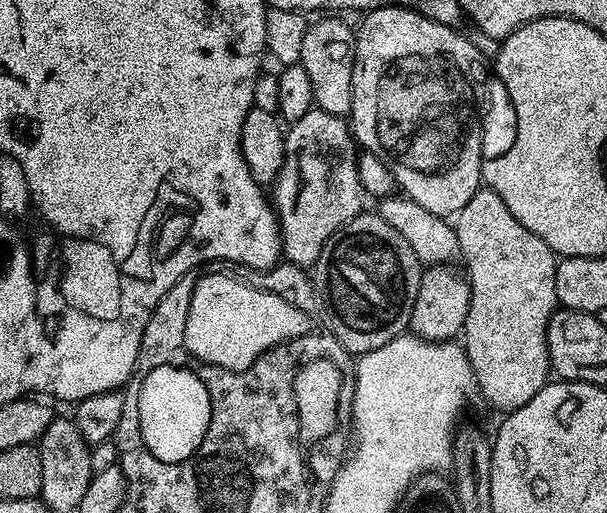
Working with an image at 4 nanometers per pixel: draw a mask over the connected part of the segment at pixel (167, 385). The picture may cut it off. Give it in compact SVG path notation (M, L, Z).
M171 359L167 363L159 363L155 367L151 367L147 371L147 375L143 375L141 383L139 383L139 393L137 393L137 433L139 439L145 447L145 451L161 465L169 465L169 467L179 467L177 463L185 463L189 461L189 457L185 457L199 441L199 437L203 435L205 423L207 423L207 401L211 399L211 389L205 383L203 371L199 365L195 365L191 359Z

